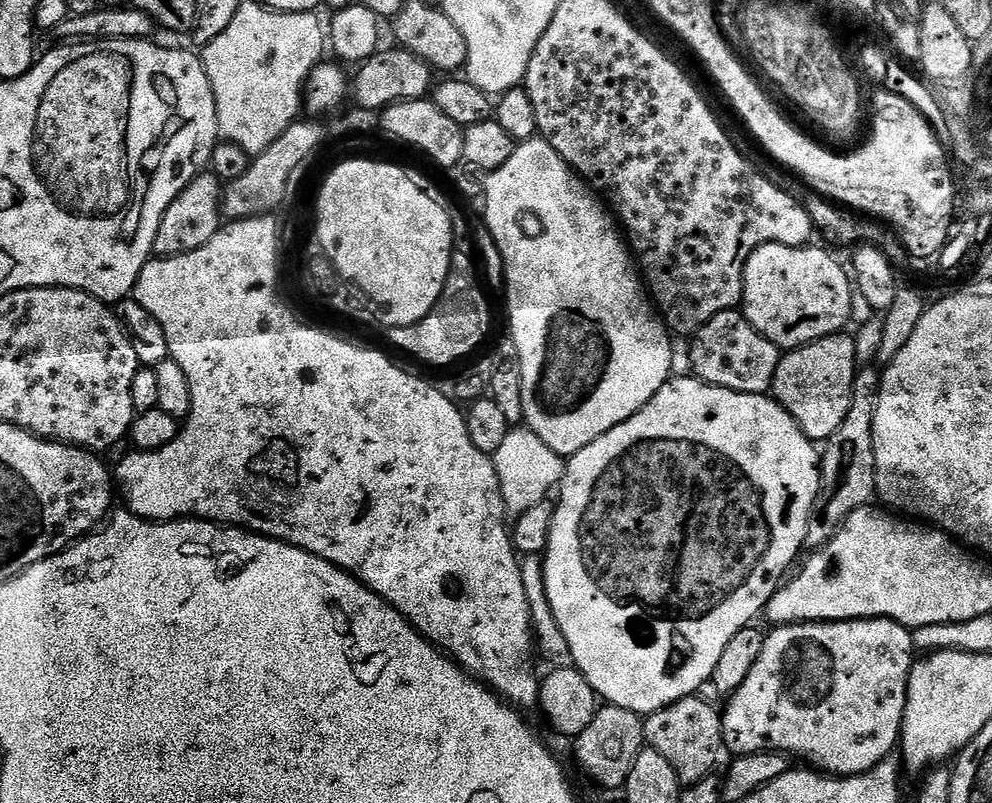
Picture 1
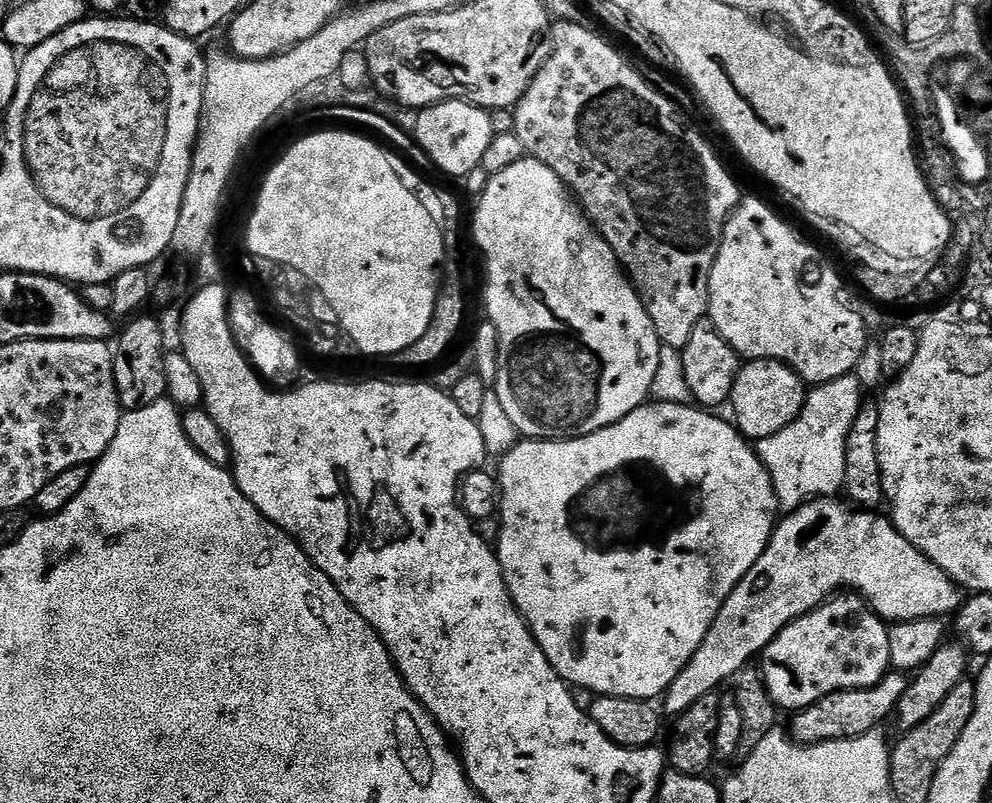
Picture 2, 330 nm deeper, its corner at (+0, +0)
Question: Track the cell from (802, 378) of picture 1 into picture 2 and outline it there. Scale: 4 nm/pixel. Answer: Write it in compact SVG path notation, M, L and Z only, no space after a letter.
M749 360L741 367L734 382L730 409L736 415L734 423L741 436L755 442L770 438L770 434L778 434L778 430L786 430L804 409L805 399L804 381L787 364L779 364L776 360Z

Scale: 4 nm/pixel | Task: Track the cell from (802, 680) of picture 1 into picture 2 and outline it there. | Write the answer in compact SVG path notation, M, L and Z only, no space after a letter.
M840 594L786 625L764 647L763 680L777 709L788 714L814 706L826 694L875 688L892 668L889 625L855 594Z

